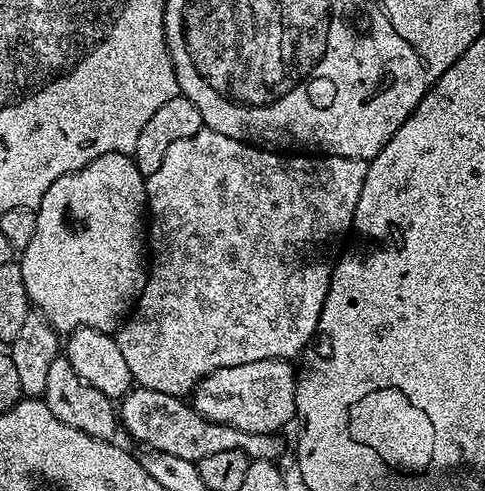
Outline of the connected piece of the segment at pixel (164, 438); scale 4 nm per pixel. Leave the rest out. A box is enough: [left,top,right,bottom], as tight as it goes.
[117,386,283,461]

